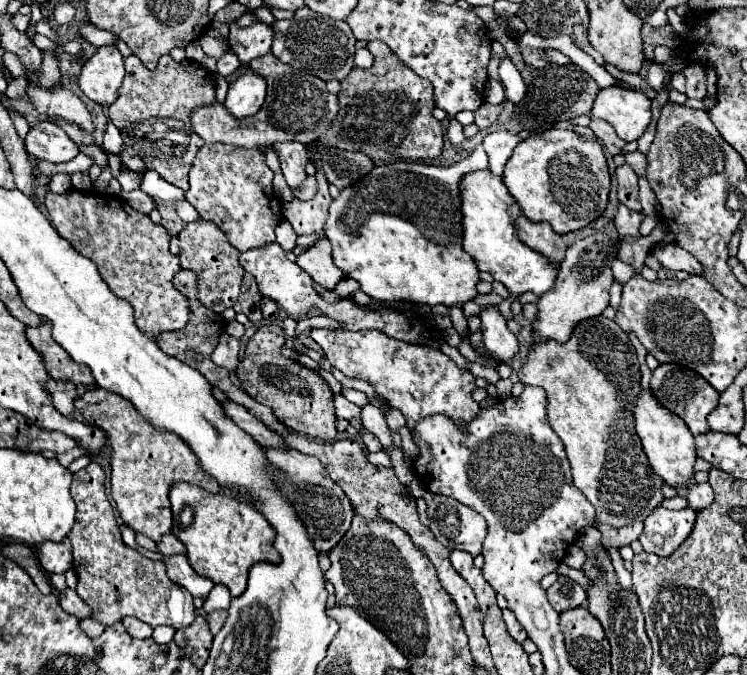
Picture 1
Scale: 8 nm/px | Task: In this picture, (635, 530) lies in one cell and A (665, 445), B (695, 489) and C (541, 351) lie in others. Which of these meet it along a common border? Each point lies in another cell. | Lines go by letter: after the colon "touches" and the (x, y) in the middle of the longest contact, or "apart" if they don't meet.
A: apart
B: apart
C: touches (621, 526)

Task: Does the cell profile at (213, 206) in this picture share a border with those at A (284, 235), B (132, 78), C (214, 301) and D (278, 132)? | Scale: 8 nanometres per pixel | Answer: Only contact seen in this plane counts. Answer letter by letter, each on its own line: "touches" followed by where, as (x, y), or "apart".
A: touches (274, 230)
B: touches (191, 166)
C: touches (222, 231)
D: touches (231, 145)

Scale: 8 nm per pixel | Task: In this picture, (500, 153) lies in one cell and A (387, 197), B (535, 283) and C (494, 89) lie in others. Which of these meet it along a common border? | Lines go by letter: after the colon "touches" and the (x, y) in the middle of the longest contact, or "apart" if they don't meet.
A: touches (486, 154)
B: touches (492, 173)
C: apart

